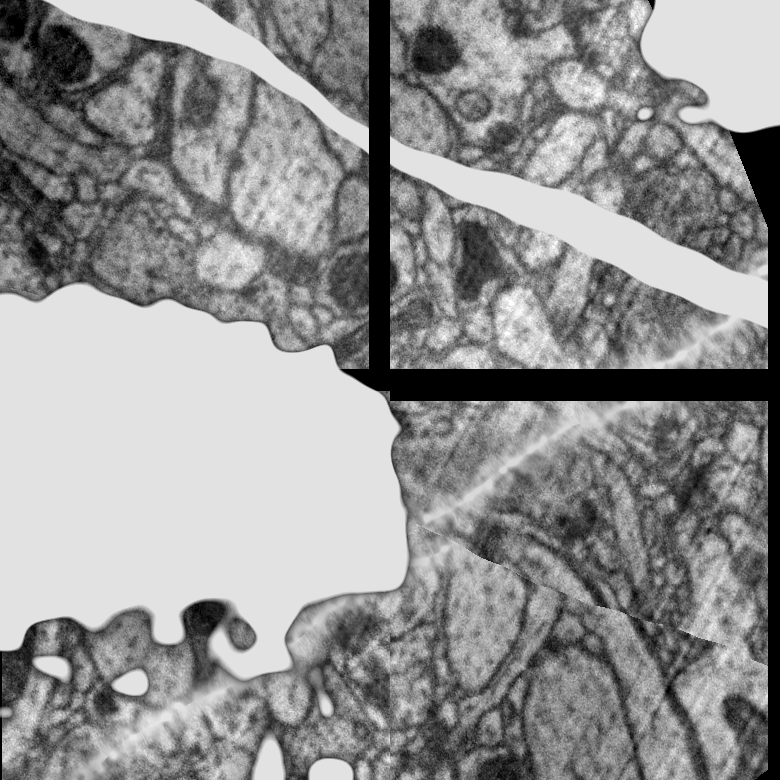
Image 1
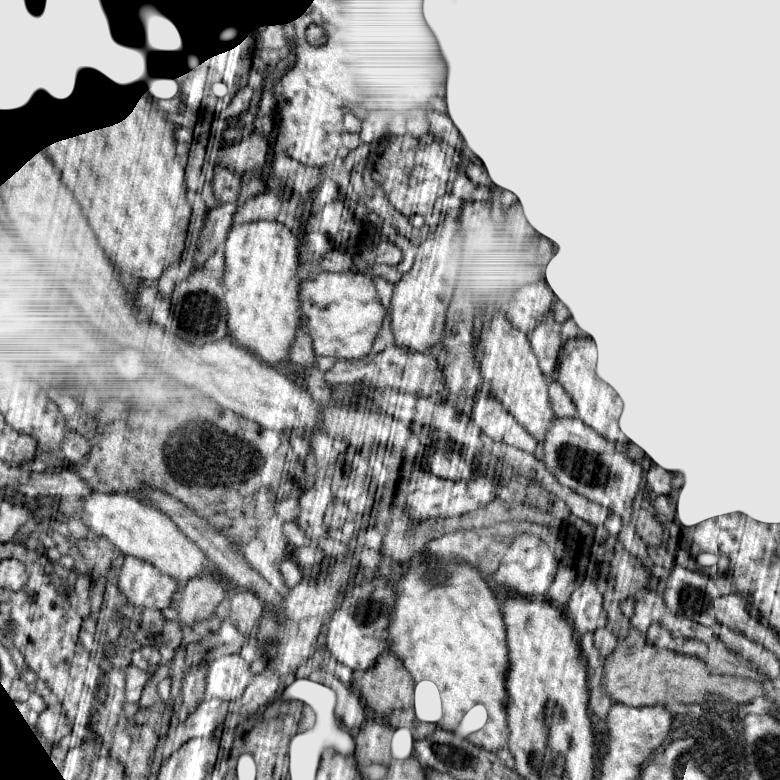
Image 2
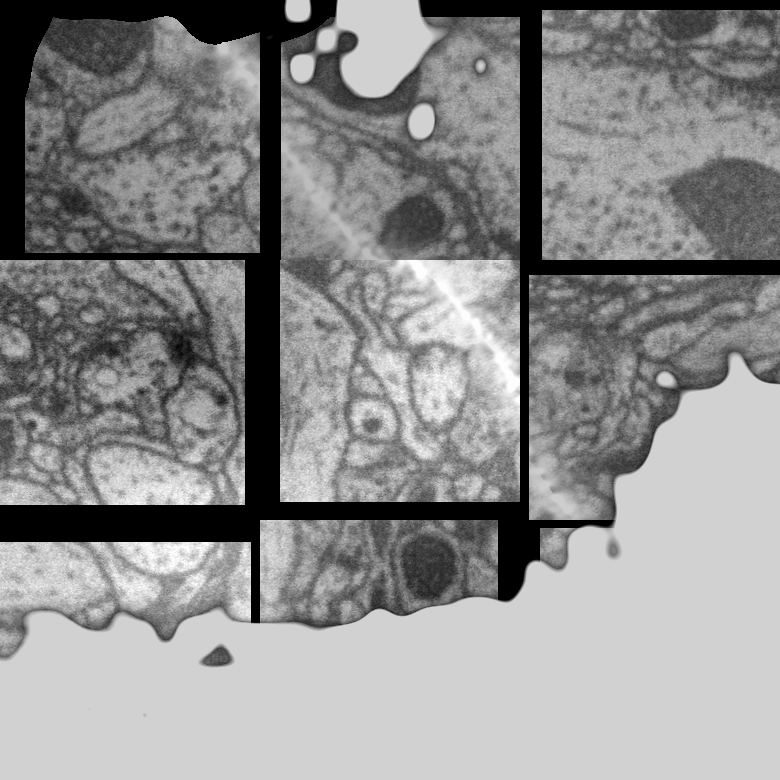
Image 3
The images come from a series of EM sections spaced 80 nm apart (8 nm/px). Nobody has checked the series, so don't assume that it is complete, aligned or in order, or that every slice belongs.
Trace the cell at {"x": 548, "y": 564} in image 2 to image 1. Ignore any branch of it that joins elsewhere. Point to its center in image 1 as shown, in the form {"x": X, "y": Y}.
{"x": 225, "y": 260}

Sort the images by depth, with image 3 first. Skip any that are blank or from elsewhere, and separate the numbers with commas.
3, 1, 2

